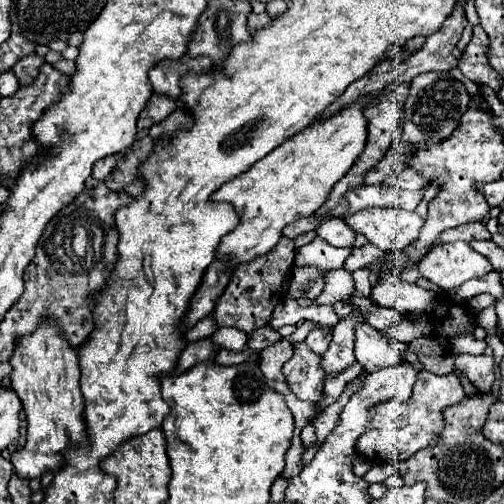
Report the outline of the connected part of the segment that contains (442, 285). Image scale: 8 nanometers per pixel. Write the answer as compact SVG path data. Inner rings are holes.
M437 243L419 261L419 273L427 281L435 283L439 289L455 289L469 279L487 275L493 267L491 263L475 253L467 243Z

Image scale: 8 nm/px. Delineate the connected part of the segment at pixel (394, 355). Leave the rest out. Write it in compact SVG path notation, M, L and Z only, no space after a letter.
M359 325L355 329L355 357L363 365L367 373L373 373L381 367L399 365L401 357L399 353L389 345L387 337L383 337L377 329L371 325Z

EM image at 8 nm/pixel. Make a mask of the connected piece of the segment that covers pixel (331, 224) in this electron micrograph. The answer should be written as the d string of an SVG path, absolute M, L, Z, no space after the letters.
M327 219L317 227L317 235L323 237L333 247L353 247L355 233L345 225L343 219Z

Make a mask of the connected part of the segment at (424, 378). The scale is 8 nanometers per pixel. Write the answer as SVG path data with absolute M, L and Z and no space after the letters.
M421 371L415 385L413 393L407 403L395 403L395 401L383 401L371 409L371 421L361 439L355 443L357 455L369 459L369 461L379 461L381 463L401 462L409 459L413 453L419 449L427 447L429 441L443 431L443 409L465 399L463 385L457 375L433 375L429 371Z

